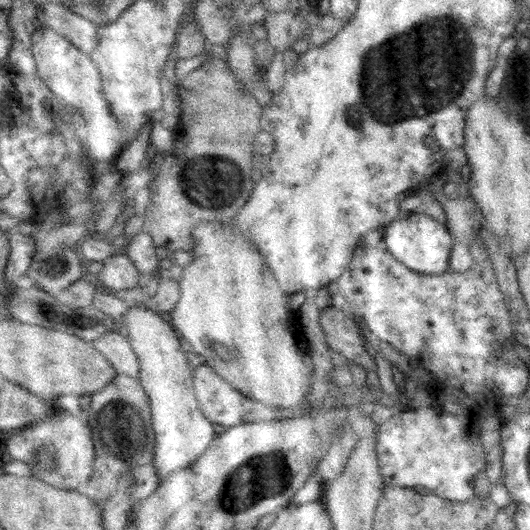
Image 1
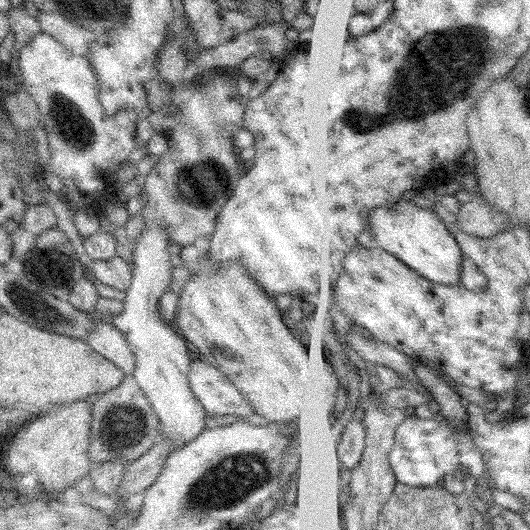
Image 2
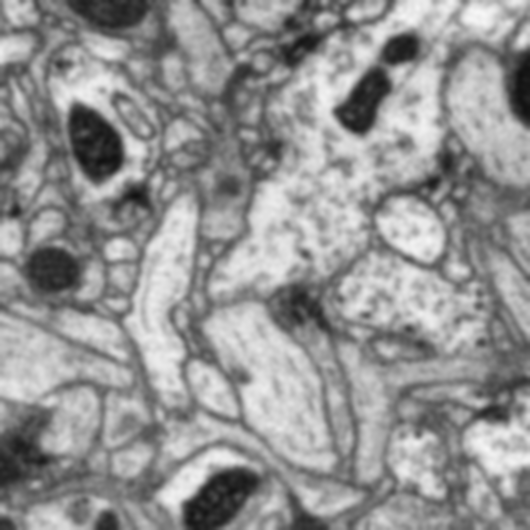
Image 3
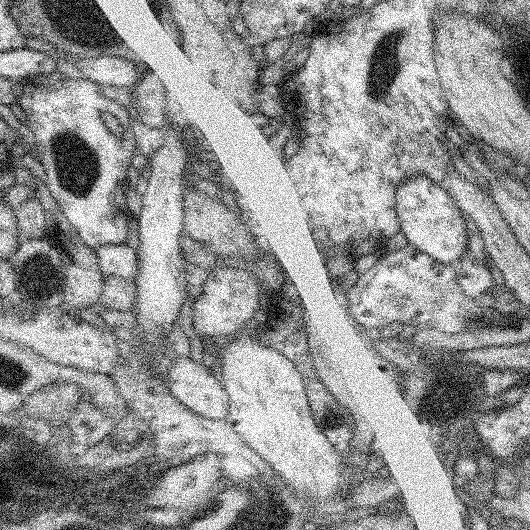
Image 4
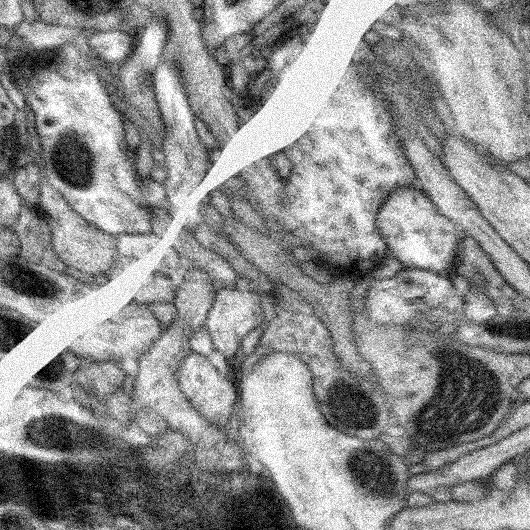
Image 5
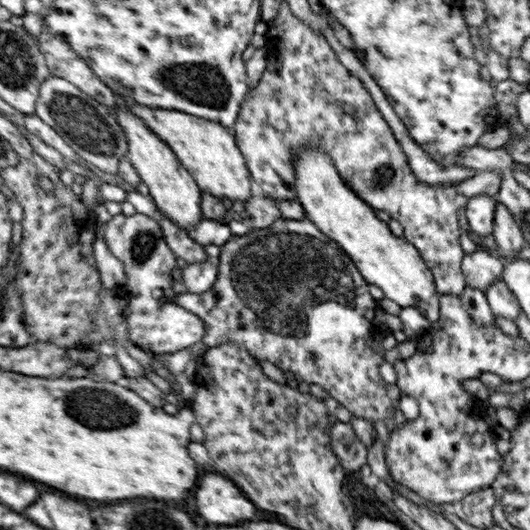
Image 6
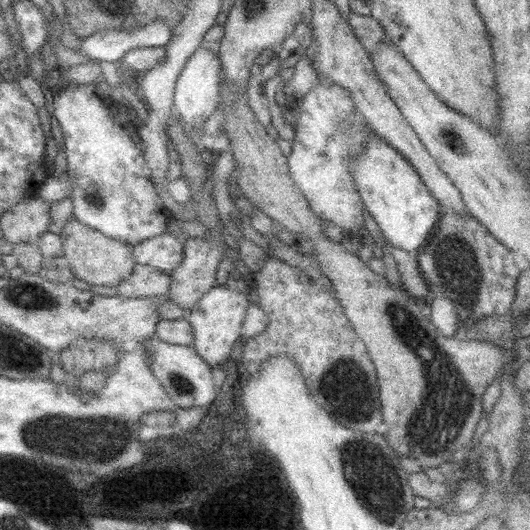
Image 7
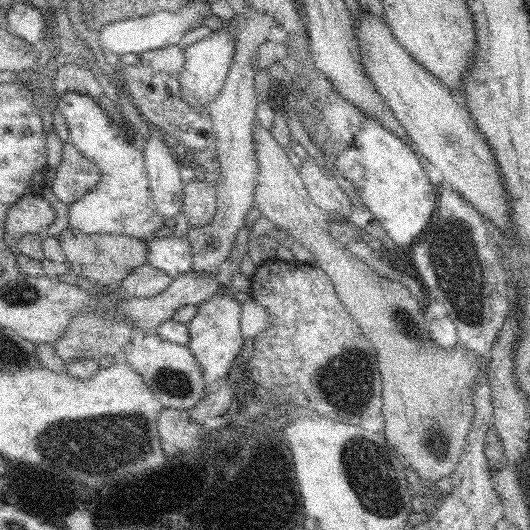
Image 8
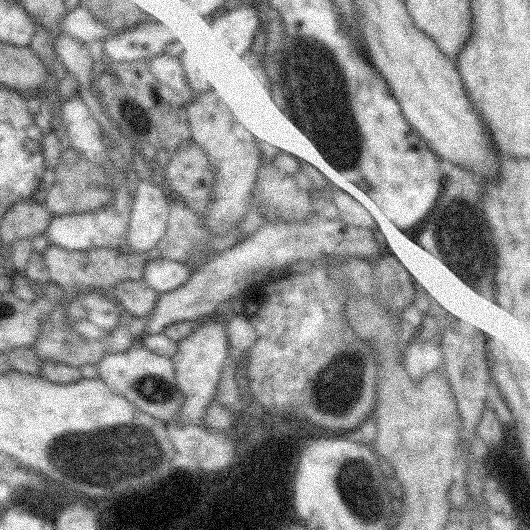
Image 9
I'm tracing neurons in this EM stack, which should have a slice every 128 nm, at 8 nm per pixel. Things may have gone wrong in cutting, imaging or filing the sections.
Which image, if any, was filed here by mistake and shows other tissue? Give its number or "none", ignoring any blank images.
6

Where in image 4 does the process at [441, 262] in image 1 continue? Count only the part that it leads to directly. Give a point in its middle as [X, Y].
[429, 217]

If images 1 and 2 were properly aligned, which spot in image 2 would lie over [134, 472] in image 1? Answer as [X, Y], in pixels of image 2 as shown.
[127, 471]

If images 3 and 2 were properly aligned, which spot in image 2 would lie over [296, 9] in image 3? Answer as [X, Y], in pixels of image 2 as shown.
[291, 16]

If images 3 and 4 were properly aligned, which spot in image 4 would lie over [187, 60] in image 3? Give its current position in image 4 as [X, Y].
[197, 60]

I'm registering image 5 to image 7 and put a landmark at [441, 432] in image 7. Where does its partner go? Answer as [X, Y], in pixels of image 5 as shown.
[460, 429]

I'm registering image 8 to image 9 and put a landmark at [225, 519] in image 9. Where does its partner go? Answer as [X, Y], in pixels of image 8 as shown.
[231, 512]

